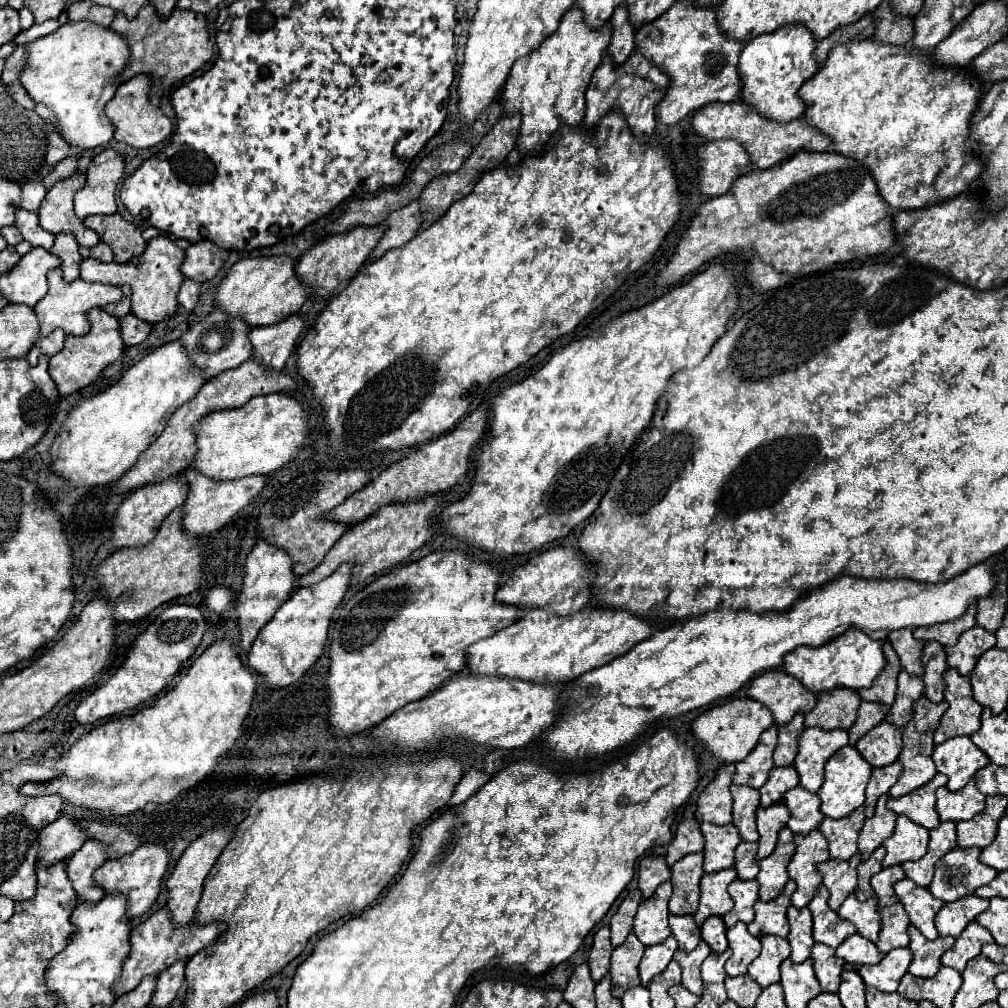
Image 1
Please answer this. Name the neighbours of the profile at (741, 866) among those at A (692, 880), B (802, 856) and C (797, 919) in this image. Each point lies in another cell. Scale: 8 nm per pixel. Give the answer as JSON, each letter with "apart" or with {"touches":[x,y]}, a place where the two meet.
{"A":"apart","B":"apart","C":"apart"}

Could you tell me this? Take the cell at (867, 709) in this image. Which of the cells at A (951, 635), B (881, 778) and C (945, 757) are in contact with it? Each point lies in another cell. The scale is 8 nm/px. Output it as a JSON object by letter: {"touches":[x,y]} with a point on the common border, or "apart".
{"A":"apart","B":"apart","C":"apart"}

